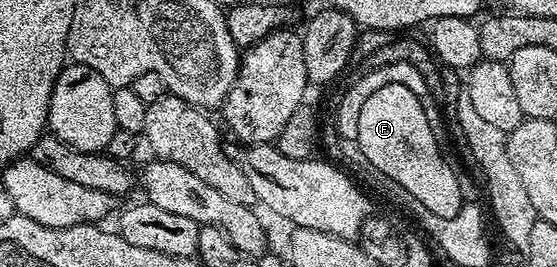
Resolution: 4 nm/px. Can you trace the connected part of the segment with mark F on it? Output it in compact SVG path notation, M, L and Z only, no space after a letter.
M385 87L385 91L377 91L377 95L365 103L365 111L361 111L361 147L365 147L365 155L369 155L381 171L389 171L397 183L405 183L435 217L450 219L461 212L463 200L458 172L455 167L441 163L441 155L437 155L437 147L433 147L433 135L429 135L429 123L425 123L417 99L413 99L405 87Z

